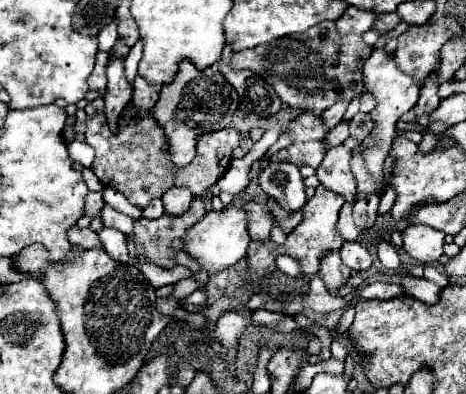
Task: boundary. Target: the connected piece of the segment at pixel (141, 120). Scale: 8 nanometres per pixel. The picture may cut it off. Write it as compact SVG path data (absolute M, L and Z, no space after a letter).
M88 103L86 115L86 143L92 145L96 151L96 159L92 163L94 175L100 179L102 185L120 191L132 205L138 205L140 209L144 209L144 205L148 205L152 199L162 197L172 187L186 187L194 193L194 197L200 197L224 175L228 163L232 161L232 151L242 141L242 135L232 127L204 133L200 135L200 139L196 139L196 157L192 159L192 163L176 167L170 161L170 147L166 135L150 113L142 113L132 103L128 103L114 131L106 123L102 105L94 107L94 103Z

